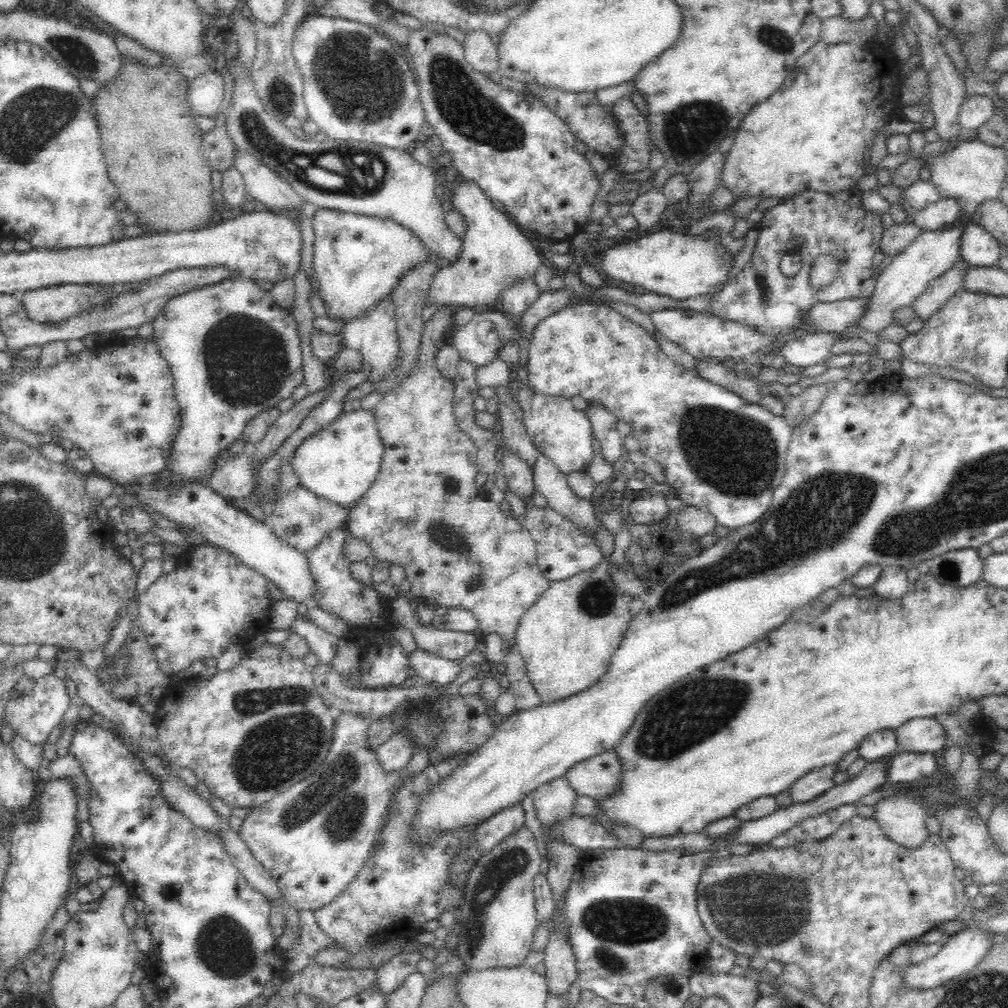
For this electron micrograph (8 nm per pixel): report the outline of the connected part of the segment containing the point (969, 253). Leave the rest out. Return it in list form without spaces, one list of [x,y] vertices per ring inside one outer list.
[[[969,222],[962,230],[961,259],[971,267],[997,266],[1003,252],[996,237],[982,225]]]

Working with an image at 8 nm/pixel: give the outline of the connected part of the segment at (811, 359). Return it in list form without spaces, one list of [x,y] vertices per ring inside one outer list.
[[[818,331],[794,337],[780,348],[780,354],[788,366],[814,366],[826,362],[832,354],[832,346],[837,341],[836,333]]]

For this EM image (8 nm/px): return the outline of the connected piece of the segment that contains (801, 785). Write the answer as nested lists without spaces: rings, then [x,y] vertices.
[[[834,764],[827,765],[824,768],[816,768],[807,772],[805,776],[796,780],[789,789],[793,803],[810,803],[833,788],[836,770]]]

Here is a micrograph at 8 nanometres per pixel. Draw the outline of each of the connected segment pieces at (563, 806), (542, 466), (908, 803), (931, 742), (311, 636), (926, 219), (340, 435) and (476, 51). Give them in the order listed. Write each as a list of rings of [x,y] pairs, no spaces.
[[[565,777],[550,780],[532,792],[535,813],[543,826],[562,822],[574,815],[577,793]]]
[[[538,455],[536,462],[532,464],[532,481],[534,481],[534,487],[544,496],[547,501],[548,507],[554,509],[557,513],[562,514],[564,518],[568,518],[572,522],[576,523],[583,534],[592,535],[596,532],[598,526],[601,525],[601,520],[596,518],[594,514],[594,508],[588,499],[583,499],[576,495],[572,488],[566,481],[566,474],[560,472],[558,467],[546,458],[544,455]]]
[[[890,796],[874,806],[874,818],[882,832],[896,844],[909,849],[918,848],[927,841],[926,811],[911,798]]]
[[[916,718],[894,729],[898,752],[937,752],[946,749],[944,728],[935,718]]]
[[[300,615],[291,622],[290,629],[307,640],[309,650],[316,655],[320,664],[332,668],[338,650],[338,637],[328,634],[311,620],[304,619]]]
[[[939,197],[936,202],[922,210],[914,211],[913,223],[921,231],[933,231],[949,225],[956,225],[962,209],[956,199]]]
[[[360,409],[343,412],[326,428],[307,437],[292,453],[290,462],[301,486],[317,497],[349,509],[374,484],[383,452],[373,411]]]
[[[470,32],[463,46],[465,59],[474,70],[484,75],[499,72],[497,46],[486,32]]]

